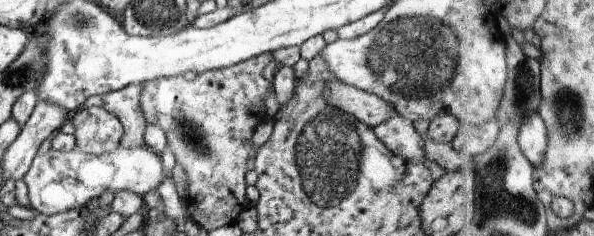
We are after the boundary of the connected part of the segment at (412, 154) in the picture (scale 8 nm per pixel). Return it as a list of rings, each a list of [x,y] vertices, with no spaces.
[[[395,114],[385,123],[374,127],[375,135],[395,154],[411,163],[427,162],[424,145],[425,139],[413,127],[413,121],[400,114]]]

